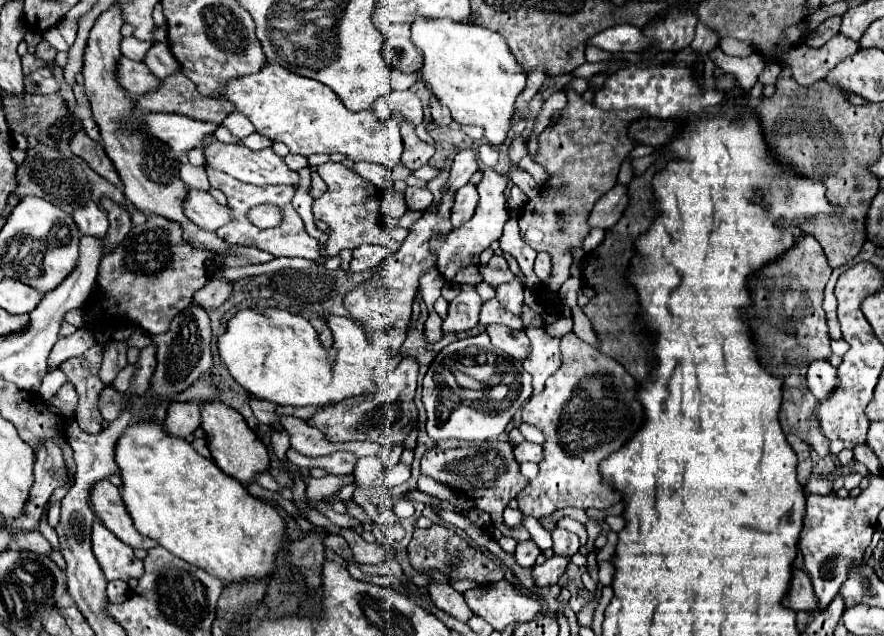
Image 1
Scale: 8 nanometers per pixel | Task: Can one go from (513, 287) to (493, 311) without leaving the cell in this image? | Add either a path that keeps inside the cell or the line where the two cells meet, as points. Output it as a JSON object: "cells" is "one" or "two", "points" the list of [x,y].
{"cells":"two","points":[[495,298],[502,304],[502,307],[504,307],[504,309],[508,309],[508,311],[511,311],[513,314],[520,316]]}

